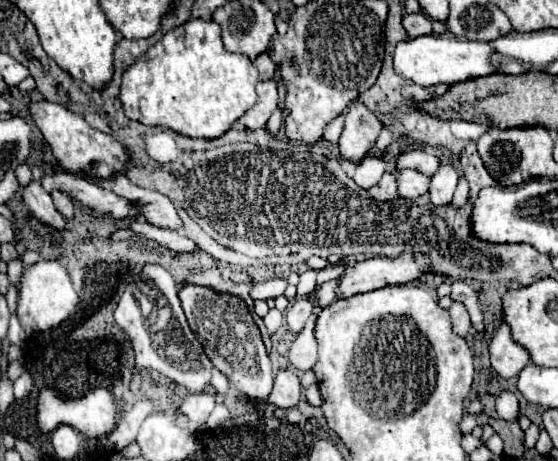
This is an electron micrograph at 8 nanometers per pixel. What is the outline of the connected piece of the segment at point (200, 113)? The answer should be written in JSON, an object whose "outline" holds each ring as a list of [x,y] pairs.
{"outline":[[[191,19],[167,31],[125,73],[121,103],[129,119],[143,125],[159,125],[187,137],[217,139],[257,103],[255,85],[259,73],[247,55],[233,55],[221,43],[221,27],[215,21]]]}

